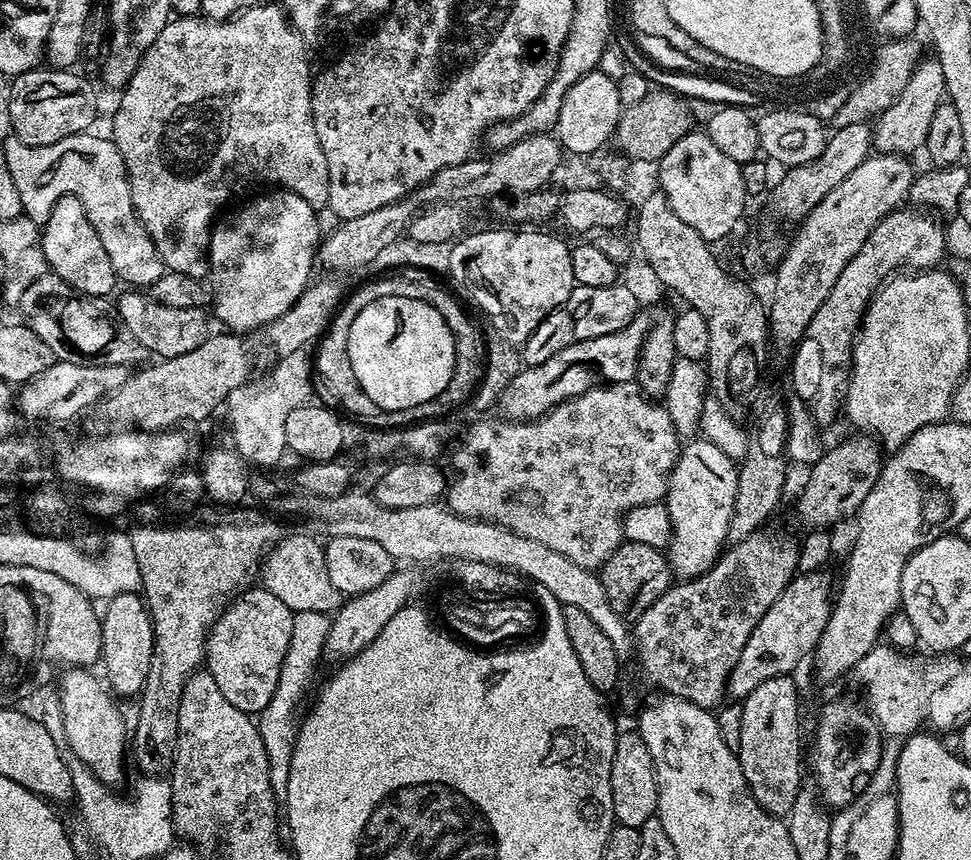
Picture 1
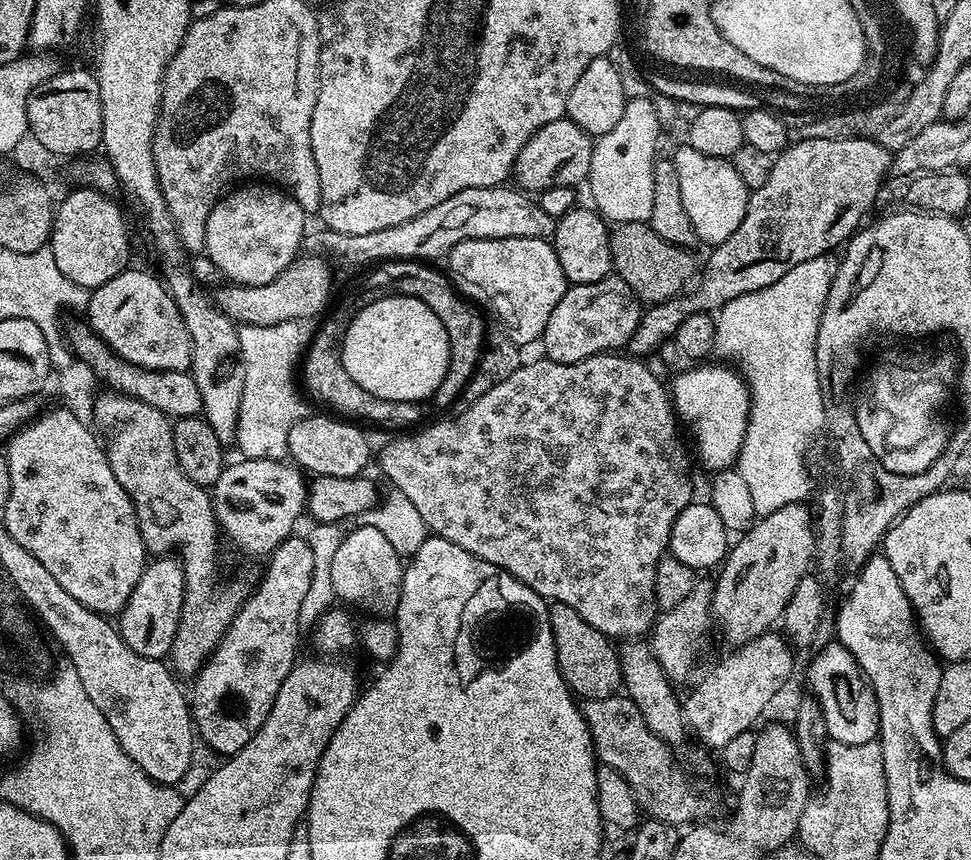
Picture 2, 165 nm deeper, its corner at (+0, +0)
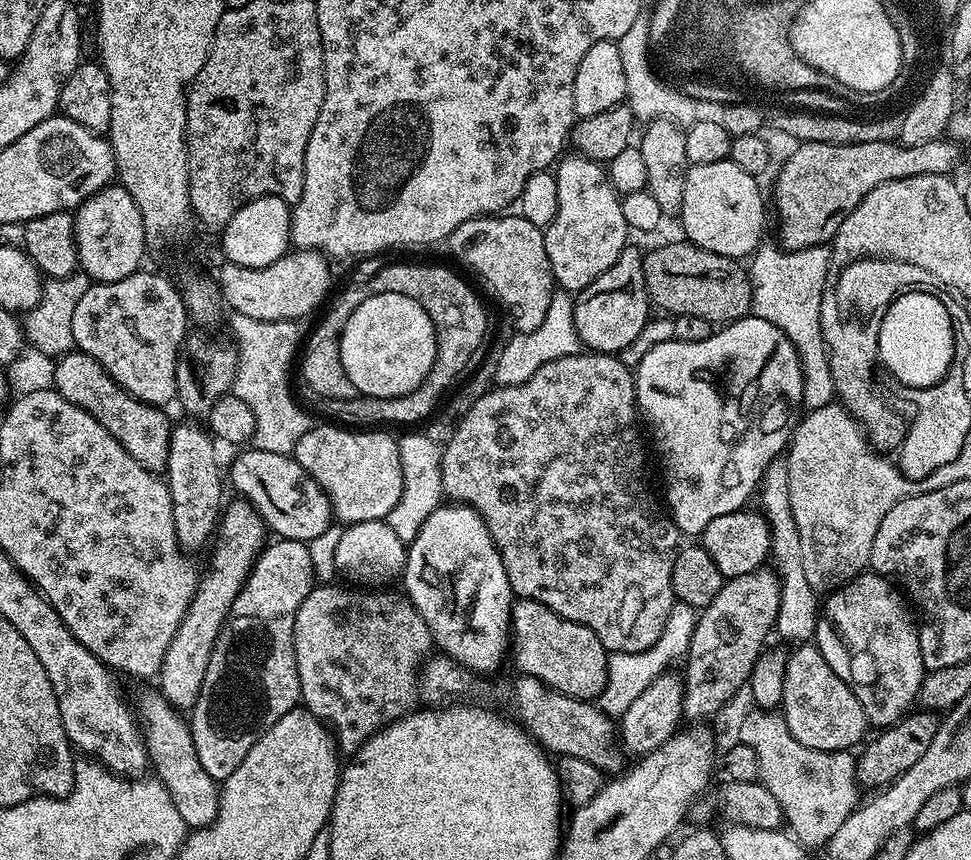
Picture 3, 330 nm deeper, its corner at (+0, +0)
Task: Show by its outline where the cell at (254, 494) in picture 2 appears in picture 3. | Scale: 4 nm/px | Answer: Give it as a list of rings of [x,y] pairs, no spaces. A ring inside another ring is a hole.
[[[233,499],[233,504],[223,509],[214,536],[216,549],[208,560],[208,573],[205,571],[196,586],[196,593],[190,602],[188,612],[182,618],[158,673],[158,691],[177,710],[191,710],[196,704],[206,678],[206,666],[210,666],[210,654],[214,642],[224,628],[228,617],[232,615],[234,598],[244,589],[244,579],[252,571],[257,556],[265,547],[266,529],[264,520],[244,500]]]

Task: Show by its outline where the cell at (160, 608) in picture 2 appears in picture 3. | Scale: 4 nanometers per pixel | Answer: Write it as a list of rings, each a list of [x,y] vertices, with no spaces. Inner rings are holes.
[[[188,422],[192,424],[179,424],[177,423],[172,429],[170,434],[170,446],[168,447],[168,466],[166,469],[166,483],[168,489],[170,490],[170,498],[172,499],[172,509],[174,510],[174,532],[178,534],[180,539],[180,546],[185,552],[189,554],[196,554],[196,551],[203,546],[204,543],[211,541],[213,539],[214,533],[217,531],[220,517],[222,515],[222,503],[220,504],[220,476],[222,480],[222,468],[220,472],[220,464],[216,461],[216,448],[217,445],[214,443],[213,437],[210,435],[209,429],[207,427],[201,426],[199,428],[199,423]]]

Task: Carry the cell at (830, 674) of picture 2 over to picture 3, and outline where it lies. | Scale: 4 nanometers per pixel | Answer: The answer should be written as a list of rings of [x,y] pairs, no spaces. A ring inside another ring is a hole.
[[[804,642],[793,648],[796,649],[788,652],[786,678],[782,686],[782,715],[786,726],[790,726],[790,734],[798,738],[802,746],[819,752],[855,749],[855,744],[859,745],[865,739],[864,731],[870,728],[868,716],[862,710],[862,702],[858,702],[850,686],[842,682],[834,670],[830,670],[815,643]]]

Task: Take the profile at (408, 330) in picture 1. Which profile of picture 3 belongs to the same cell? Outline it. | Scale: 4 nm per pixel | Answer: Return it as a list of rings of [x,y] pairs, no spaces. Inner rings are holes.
[[[384,293],[366,298],[366,302],[362,302],[362,306],[358,306],[354,314],[350,314],[340,339],[338,354],[342,358],[342,366],[350,382],[359,395],[376,396],[379,400],[388,400],[391,396],[401,396],[414,390],[414,386],[418,386],[418,382],[426,378],[434,362],[435,348],[435,328],[431,325],[426,310],[413,297]]]

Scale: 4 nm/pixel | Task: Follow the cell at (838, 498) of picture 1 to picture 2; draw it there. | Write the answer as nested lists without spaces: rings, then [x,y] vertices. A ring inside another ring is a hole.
[[[807,503],[782,506],[782,510],[774,510],[774,514],[759,517],[747,529],[748,532],[740,541],[733,543],[728,549],[720,577],[715,577],[712,590],[711,619],[720,627],[728,646],[739,646],[769,631],[784,615],[786,602],[790,602],[790,594],[794,594],[794,586],[802,577],[809,575],[811,564],[814,564],[816,534],[814,512],[808,509]]]

